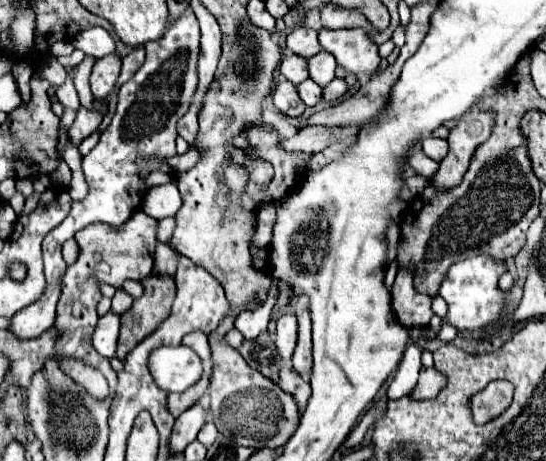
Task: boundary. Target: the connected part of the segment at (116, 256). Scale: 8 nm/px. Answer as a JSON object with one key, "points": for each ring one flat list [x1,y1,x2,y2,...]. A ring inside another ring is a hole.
{"points":[[138,210,120,228,112,228,108,224,90,224,88,228,80,230,74,236,74,240,80,246,80,256,72,266,68,266,66,276,62,280,62,296,56,306,56,324,54,324,60,332,60,338,56,342,56,352,60,356,80,358,86,364,102,370,108,384,112,386,112,392,116,386,116,372,112,370,110,362,104,356,100,356,92,346,92,334,98,320,96,304,102,298,100,284,109,284,120,289,124,280,142,280,152,274,154,244,156,244,154,222,156,222,154,218],[150,244,152,244,152,252,150,252]]}

